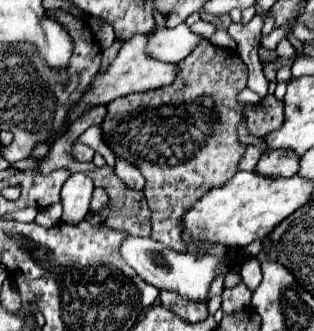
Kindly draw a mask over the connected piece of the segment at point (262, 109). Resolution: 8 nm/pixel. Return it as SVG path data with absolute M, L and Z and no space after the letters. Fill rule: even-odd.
M201 39L193 53L177 63L177 77L171 85L159 87L153 91L131 93L119 97L107 105L107 117L103 121L103 133L107 145L115 151L117 157L123 157L137 165L145 177L145 197L151 209L151 223L155 241L165 243L175 251L191 251L203 255L195 245L183 245L181 239L181 215L195 203L203 193L213 187L223 185L237 173L237 163L245 145L237 141L237 125L245 111L247 127L255 137L265 137L269 131L283 125L283 107L273 95L267 95L261 105L241 105L237 93L245 89L247 83L247 65L239 59L237 51L215 47L209 39Z

